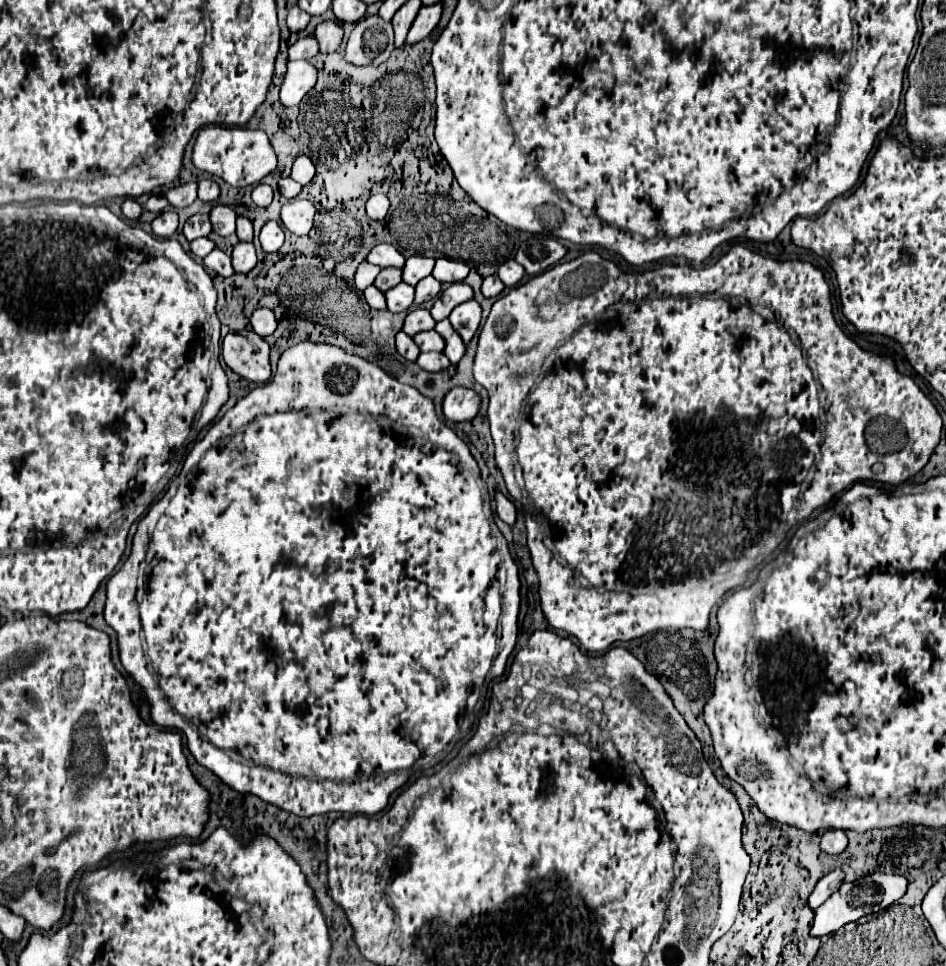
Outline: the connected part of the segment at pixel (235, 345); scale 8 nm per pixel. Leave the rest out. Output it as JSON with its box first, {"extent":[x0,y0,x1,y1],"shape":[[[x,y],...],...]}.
{"extent":[222,330,270,382],"shape":[[[252,330],[230,332],[222,342],[222,358],[238,376],[252,382],[268,382],[270,346]]]}

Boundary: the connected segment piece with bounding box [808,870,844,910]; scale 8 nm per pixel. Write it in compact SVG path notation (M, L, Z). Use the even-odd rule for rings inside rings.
M834 870L834 872L826 874L826 876L816 884L814 892L810 894L810 900L808 900L810 908L816 910L820 904L824 904L824 902L840 888L842 882L844 882L844 870Z

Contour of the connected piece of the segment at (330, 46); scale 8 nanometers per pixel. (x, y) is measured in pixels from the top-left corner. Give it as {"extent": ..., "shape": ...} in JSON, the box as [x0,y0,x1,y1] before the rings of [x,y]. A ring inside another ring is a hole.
{"extent":[314,20,344,54],"shape":[[[326,20],[326,22],[316,26],[314,36],[320,42],[320,52],[326,54],[326,52],[334,52],[340,46],[344,30],[342,30],[342,24],[338,20]]]}

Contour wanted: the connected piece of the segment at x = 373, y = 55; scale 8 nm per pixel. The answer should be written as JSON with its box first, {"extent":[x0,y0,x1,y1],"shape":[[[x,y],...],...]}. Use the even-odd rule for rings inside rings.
{"extent":[346,14,394,66],"shape":[[[378,14],[364,16],[352,30],[346,44],[346,60],[356,66],[378,66],[394,50],[392,22],[382,22]]]}

